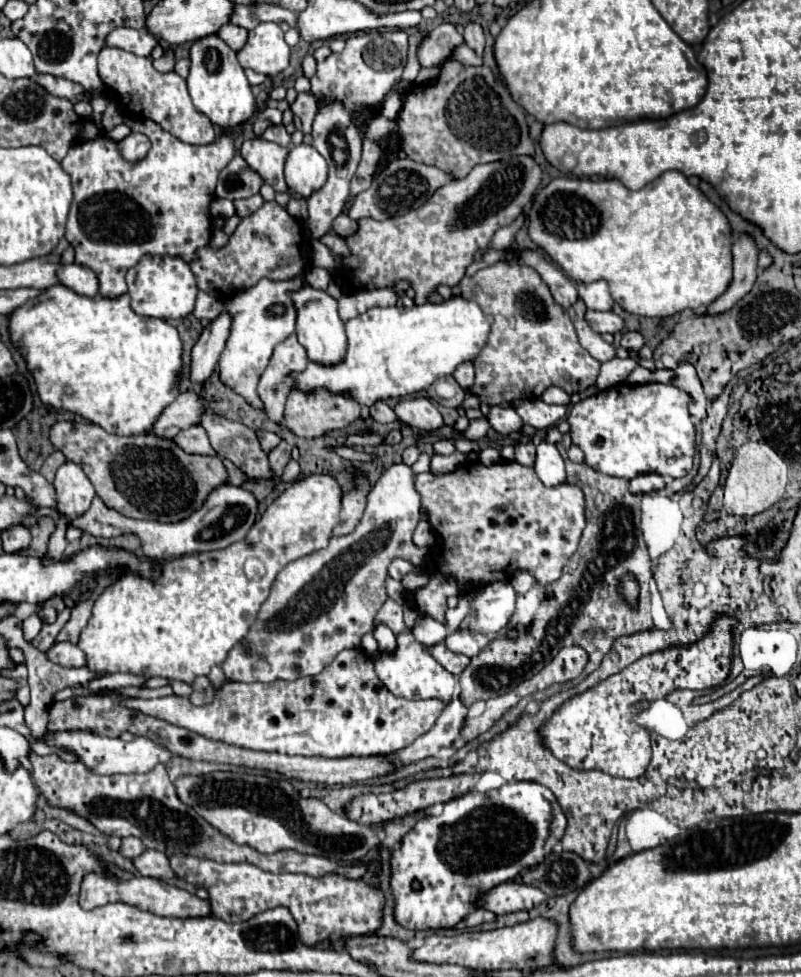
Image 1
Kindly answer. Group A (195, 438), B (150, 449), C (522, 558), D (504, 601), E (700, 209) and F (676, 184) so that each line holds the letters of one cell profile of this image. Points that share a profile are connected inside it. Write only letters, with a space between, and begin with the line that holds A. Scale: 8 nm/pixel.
A
B
C
D
E F

